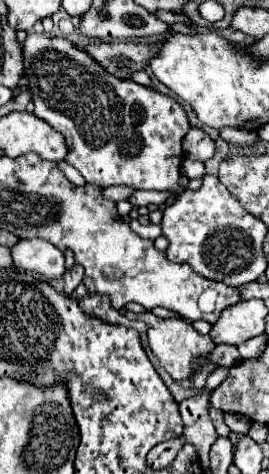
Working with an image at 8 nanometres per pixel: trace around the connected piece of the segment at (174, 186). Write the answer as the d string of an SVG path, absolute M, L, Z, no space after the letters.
M29 33L23 45L23 55L27 87L33 93L33 113L65 137L69 149L65 163L75 167L87 183L99 187L129 185L133 189L169 191L169 197L179 197L179 193L185 191L179 183L179 171L183 161L181 141L189 131L189 121L177 101L135 81L121 81L109 75L85 51L77 49L67 39L51 39L43 33Z

